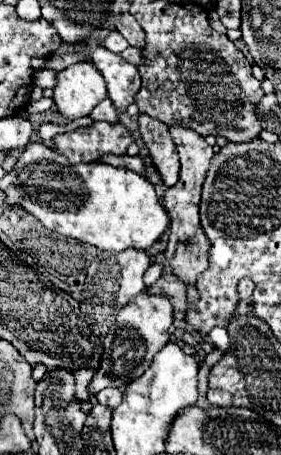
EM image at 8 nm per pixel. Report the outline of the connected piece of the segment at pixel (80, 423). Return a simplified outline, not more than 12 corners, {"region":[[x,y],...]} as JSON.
{"region":[[78,400],[66,406],[66,418],[76,432],[84,428],[86,414]]}

